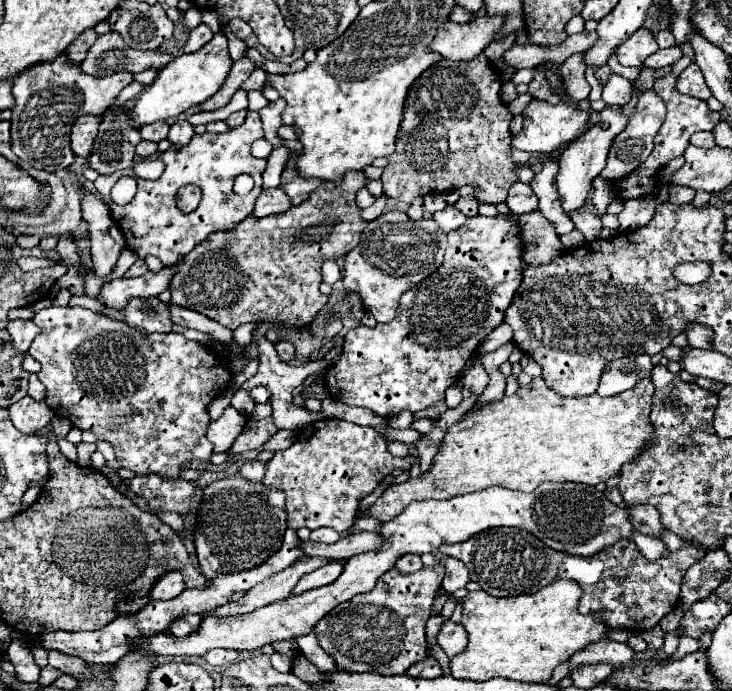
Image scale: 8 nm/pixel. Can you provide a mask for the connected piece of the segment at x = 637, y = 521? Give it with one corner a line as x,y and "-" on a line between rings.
648,504
628,506
628,518
630,518
632,526
642,534
652,534
652,536
660,538
660,532
664,530
664,526
660,522
660,514
656,512
654,506
648,506

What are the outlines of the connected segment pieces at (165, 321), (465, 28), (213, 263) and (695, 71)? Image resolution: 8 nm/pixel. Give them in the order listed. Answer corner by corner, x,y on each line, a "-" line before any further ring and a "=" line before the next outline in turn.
134,298
130,300
130,304
122,310
122,314
126,316
126,324
152,334
152,332
172,332
172,320
168,314
168,304
160,302
158,298
=
500,16
476,18
468,24
444,22
430,42
430,50
448,60
468,60
482,54
500,30
=
348,172
348,174
344,176
342,184
338,184
338,186
326,184
326,186
330,186
330,188
320,186
318,190
312,192
312,198
310,198
310,200
302,202
302,204
296,206
296,208
290,208
290,210
286,212
286,214
290,214
290,216
284,216
284,214
282,214
282,216
266,216
266,218
260,218
260,220
248,216
244,222
238,224
238,228
228,230
228,232
216,232
210,240
198,244
196,250
192,250
192,254
188,254
188,258
182,260
182,266
178,266
178,270
176,270
176,274
172,276
172,282
170,282
170,286
168,286
168,290
170,290
170,294
172,294
172,300
170,300
170,302
172,302
172,304
178,304
178,306
184,306
184,308
190,308
190,310
196,310
196,312
200,312
200,314
204,314
204,316
220,322
222,326
226,326
226,328
230,328
230,330
236,330
236,328
238,328
240,324
244,324
244,322
272,322
272,324
274,324
274,322
280,322
280,324
286,324
286,326
308,326
308,324
316,318
316,314
318,314
318,312
326,306
326,302
328,302
328,296
324,296
324,294
318,290
318,286
320,286
320,282
322,282
322,274
320,274
322,264
324,264
326,260
342,258
342,256
346,256
352,248
356,248
356,244
360,242
360,234
362,234
362,230
366,228
366,222
360,218
360,208
356,206
356,200
354,200
356,192
364,186
364,182
366,182
366,180
364,180
364,172
=
694,62
686,70
682,70
678,74
676,90
682,92
682,94
686,94
686,96
694,96
698,100
708,100
712,96
710,88
706,86
706,80
704,80
702,70

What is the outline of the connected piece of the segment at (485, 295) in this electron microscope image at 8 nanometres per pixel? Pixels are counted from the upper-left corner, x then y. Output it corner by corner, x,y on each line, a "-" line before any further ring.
516,214
512,222
502,216
466,218
464,226
448,234
448,248
444,264
436,274
424,282
412,286
402,298
396,318
390,324
378,324
376,328
358,326
344,336
344,352
338,364
326,372
326,388
334,400
348,406
370,408
382,418
390,418
402,410
418,412
440,400
444,400
446,388
460,380
460,372
466,362
476,354
482,338
490,334
504,320
504,312
510,306
516,288
522,282
522,242
518,238

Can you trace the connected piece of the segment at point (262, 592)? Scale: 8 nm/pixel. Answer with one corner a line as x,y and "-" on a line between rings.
304,556
304,562
296,562
296,566
288,566
288,570
282,570
280,574
272,574
272,578
260,582
260,586
254,586
252,590
248,590
244,594
244,598
236,600
236,602
228,602
208,614
212,616
238,616
238,614
248,614
256,608
262,608
262,606
268,606
272,602
280,602
284,598
290,596
292,588
298,584
298,580
328,564
328,562
344,562
344,560
334,560
334,558
312,558
312,556

